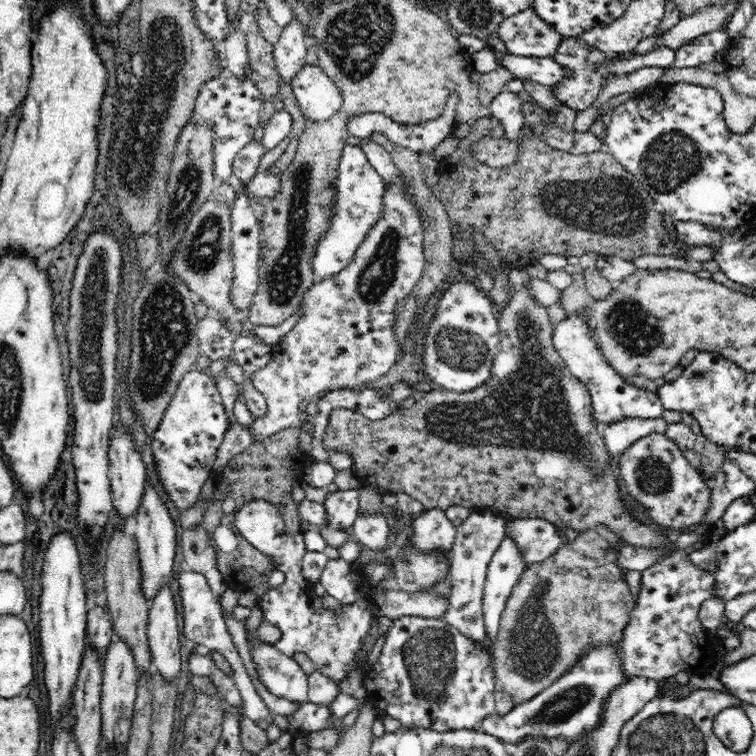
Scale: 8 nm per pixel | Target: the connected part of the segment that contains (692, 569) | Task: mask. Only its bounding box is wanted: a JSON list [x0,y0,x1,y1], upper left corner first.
[617,548,722,682]

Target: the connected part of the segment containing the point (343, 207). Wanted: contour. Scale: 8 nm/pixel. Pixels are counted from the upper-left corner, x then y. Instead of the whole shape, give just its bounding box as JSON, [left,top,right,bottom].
[311,145,386,280]

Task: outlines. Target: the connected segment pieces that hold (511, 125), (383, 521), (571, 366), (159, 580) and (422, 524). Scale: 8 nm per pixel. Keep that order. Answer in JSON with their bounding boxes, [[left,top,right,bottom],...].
[[489,90,525,141],[352,514,391,553],[552,309,665,426],[135,482,177,602],[411,510,456,560]]

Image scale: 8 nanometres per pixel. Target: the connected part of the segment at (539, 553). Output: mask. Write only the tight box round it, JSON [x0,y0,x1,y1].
[506,519,562,567]

